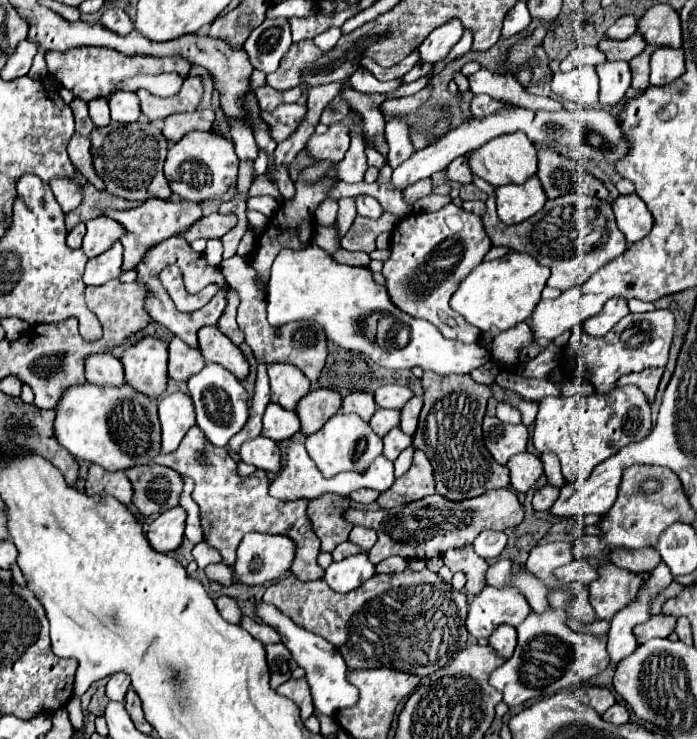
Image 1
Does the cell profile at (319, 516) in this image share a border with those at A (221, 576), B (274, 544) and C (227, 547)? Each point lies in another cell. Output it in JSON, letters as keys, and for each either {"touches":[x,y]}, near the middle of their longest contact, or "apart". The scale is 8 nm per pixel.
{"A":"apart","B":"apart","C":{"touches":[312,526]}}

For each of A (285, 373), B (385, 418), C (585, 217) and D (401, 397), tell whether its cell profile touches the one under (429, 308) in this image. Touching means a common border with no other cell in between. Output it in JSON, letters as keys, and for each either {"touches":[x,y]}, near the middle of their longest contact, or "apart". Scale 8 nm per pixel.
{"A":"apart","B":"apart","C":{"touches":[485,231]},"D":"apart"}

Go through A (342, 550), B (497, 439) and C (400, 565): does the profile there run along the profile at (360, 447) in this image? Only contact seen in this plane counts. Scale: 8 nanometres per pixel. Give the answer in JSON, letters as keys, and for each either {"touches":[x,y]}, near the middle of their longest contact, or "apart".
{"A":"apart","B":"apart","C":"apart"}

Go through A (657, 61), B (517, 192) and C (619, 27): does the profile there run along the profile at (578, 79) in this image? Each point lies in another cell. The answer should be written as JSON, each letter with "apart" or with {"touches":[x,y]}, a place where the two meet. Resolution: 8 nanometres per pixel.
{"A":"apart","B":"apart","C":"apart"}

